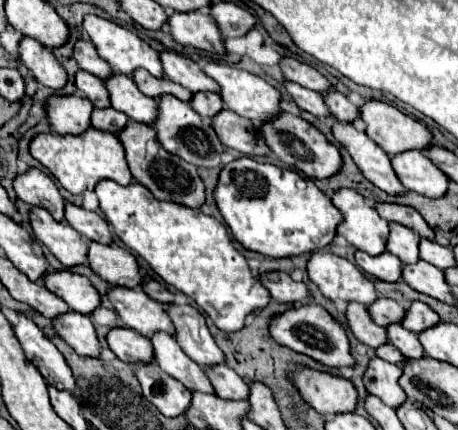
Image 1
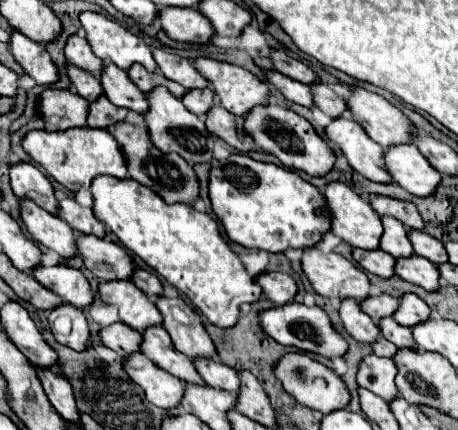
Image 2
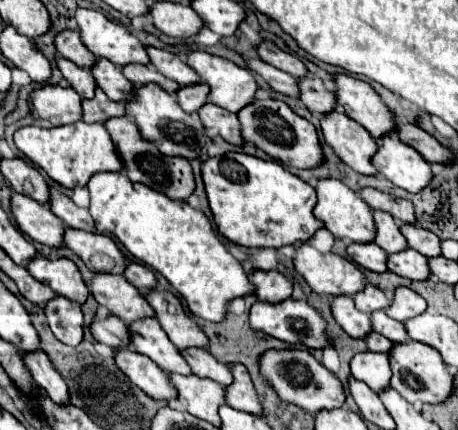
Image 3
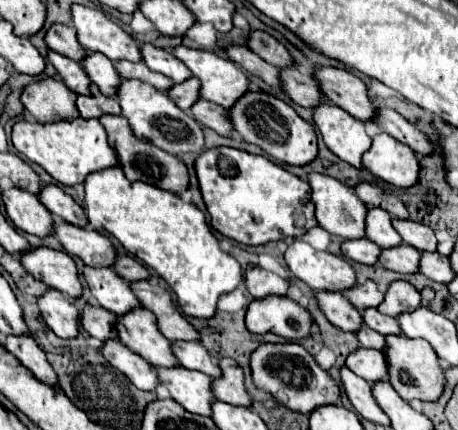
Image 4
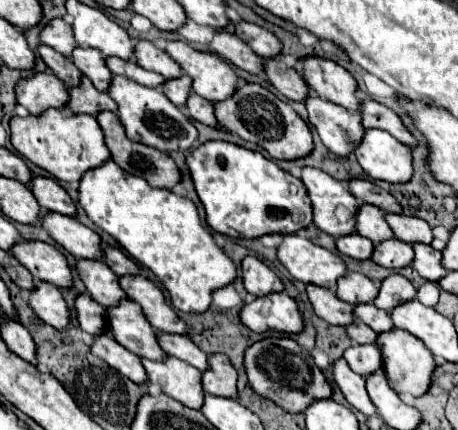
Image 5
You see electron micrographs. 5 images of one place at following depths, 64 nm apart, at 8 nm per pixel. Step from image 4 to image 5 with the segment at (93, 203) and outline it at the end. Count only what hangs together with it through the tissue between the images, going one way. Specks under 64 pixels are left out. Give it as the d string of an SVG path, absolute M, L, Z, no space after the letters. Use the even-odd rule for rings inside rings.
M114 160L88 170L80 180L78 192L78 204L88 218L164 282L174 308L202 314L212 304L212 292L236 280L236 264L218 248L208 228L204 228L192 200L130 176Z

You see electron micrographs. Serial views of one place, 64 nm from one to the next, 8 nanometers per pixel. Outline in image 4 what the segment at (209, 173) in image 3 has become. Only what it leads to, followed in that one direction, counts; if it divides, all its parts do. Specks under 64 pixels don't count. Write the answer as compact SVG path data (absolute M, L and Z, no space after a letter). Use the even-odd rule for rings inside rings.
M214 148L198 156L196 174L198 174L202 198L212 218L212 228L216 228L226 238L232 238L248 246L260 246L260 244L278 242L284 238L300 238L310 228L316 226L314 204L310 198L310 192L312 192L310 184L290 174L288 170L284 170L282 166L274 164L272 160L264 156L248 154L248 152L234 150L234 148Z

